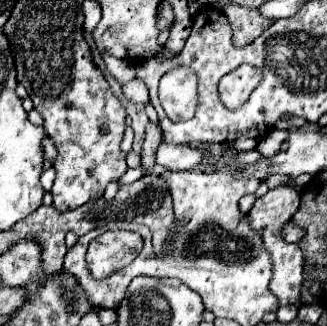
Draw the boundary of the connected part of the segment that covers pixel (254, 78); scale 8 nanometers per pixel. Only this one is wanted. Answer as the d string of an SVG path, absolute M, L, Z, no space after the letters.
M240 65L240 69L228 73L228 77L222 77L218 85L220 99L224 101L224 105L228 105L228 109L238 109L258 83L260 69L252 69L252 65Z

